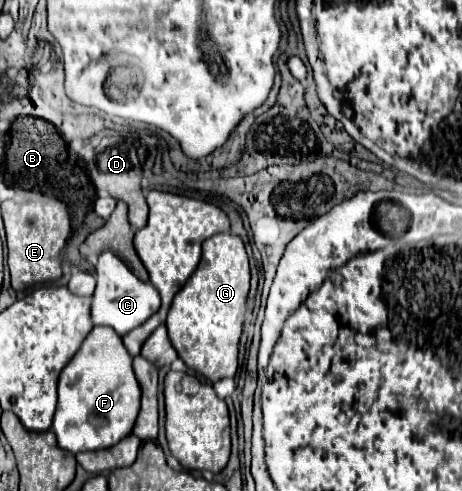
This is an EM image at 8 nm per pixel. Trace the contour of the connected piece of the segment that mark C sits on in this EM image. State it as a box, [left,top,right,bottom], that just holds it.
[92,252,160,336]

